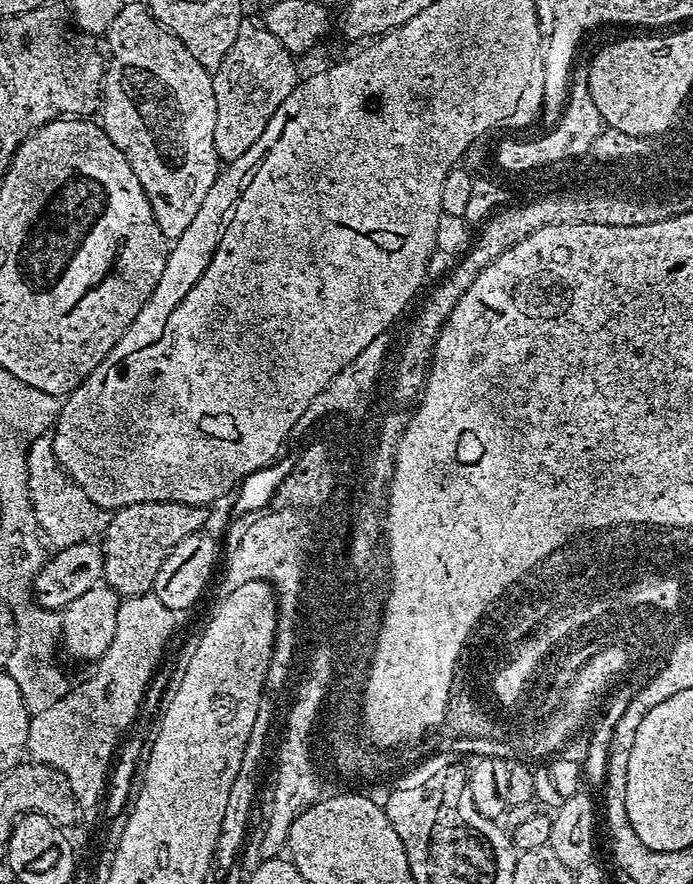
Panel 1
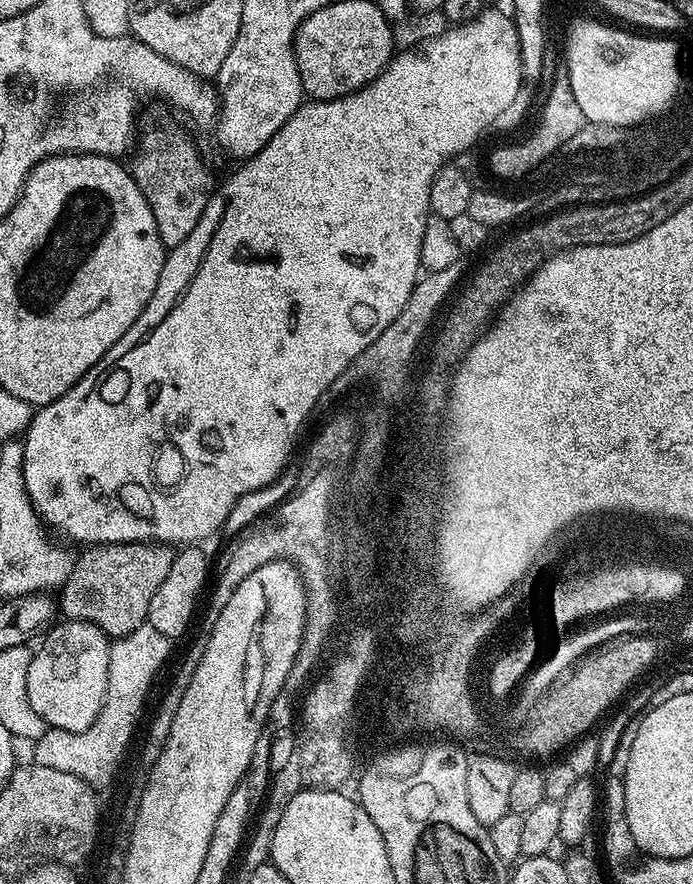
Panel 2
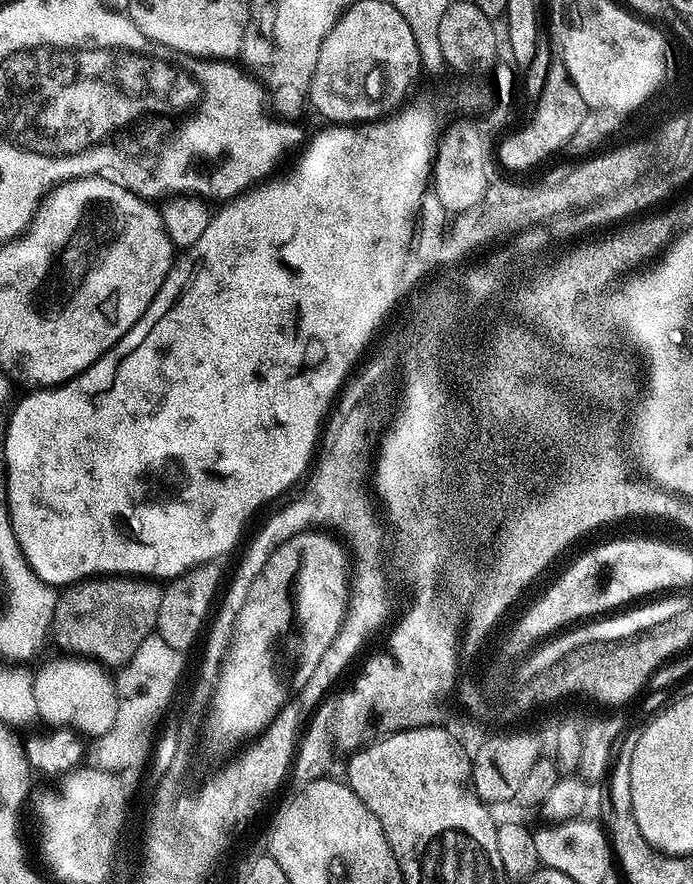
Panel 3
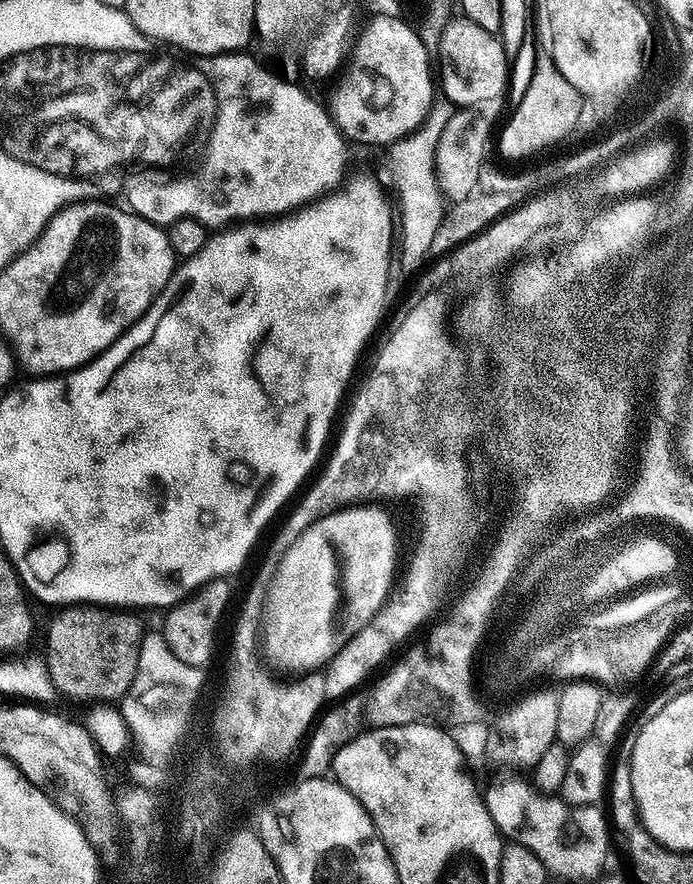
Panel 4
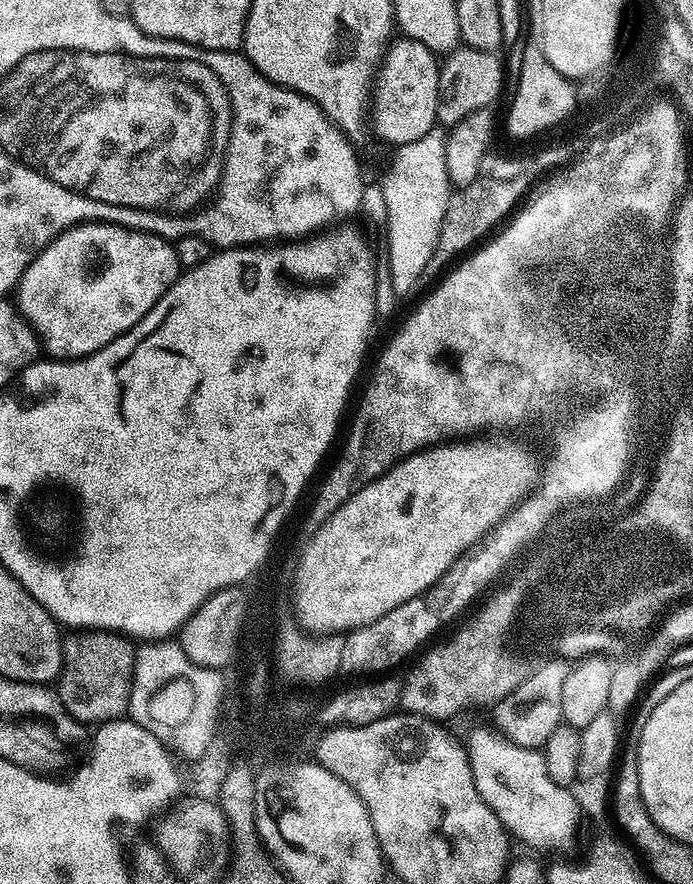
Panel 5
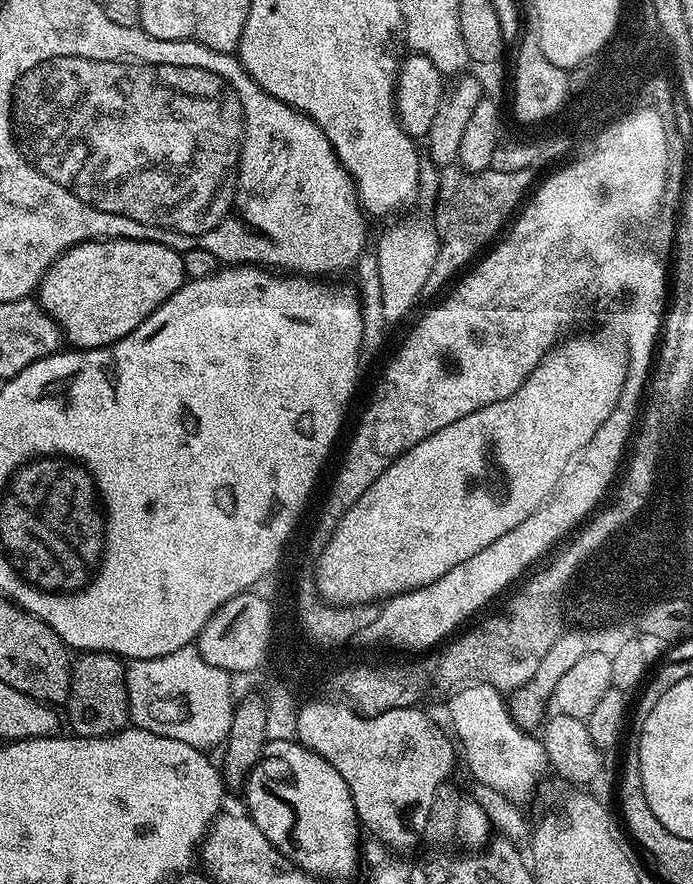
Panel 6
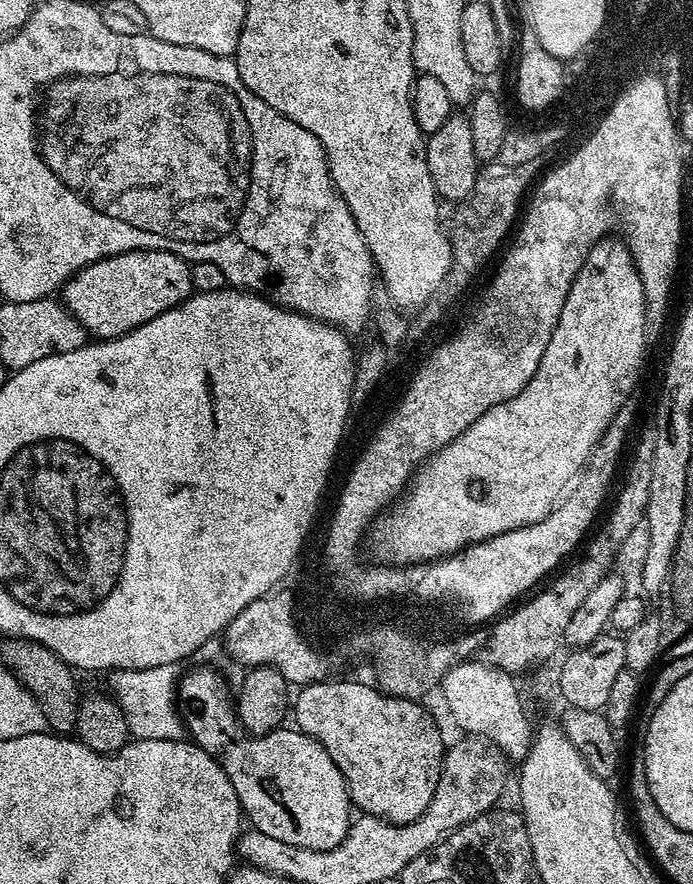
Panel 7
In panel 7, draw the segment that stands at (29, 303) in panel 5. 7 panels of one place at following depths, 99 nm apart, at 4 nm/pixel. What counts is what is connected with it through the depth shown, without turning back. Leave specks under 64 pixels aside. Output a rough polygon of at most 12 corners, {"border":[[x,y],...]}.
{"border":[[146,248],[86,265],[62,303],[112,340],[193,292],[189,261]]}

